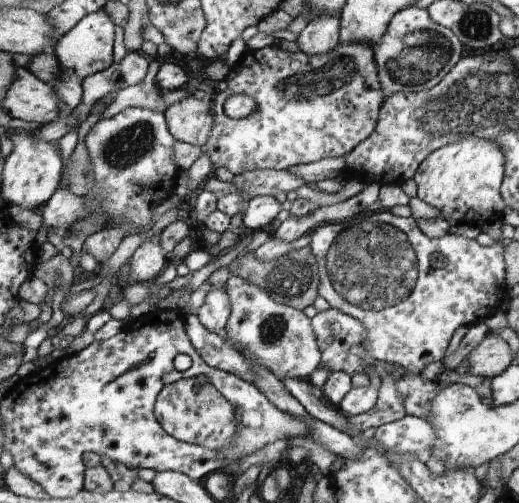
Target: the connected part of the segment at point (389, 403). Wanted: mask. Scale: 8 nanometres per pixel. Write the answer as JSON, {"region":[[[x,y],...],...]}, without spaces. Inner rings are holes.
{"region":[[[388,376],[381,381],[381,387],[378,389],[379,397],[375,407],[370,412],[359,415],[347,415],[348,434],[356,439],[363,431],[371,427],[381,427],[382,425],[403,419],[408,413],[402,395],[396,386],[394,376]]]}

